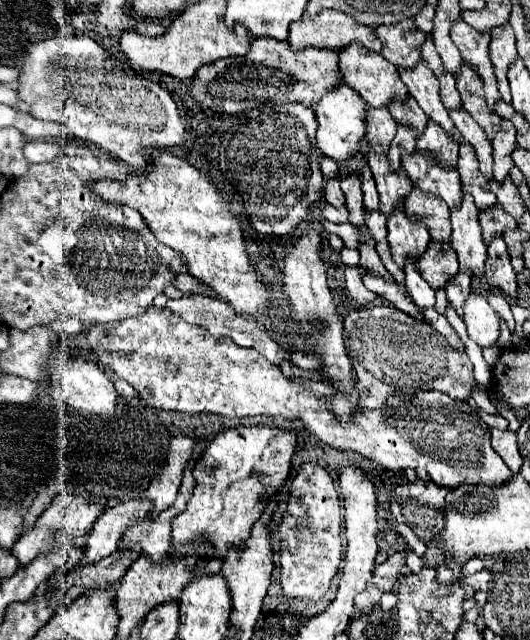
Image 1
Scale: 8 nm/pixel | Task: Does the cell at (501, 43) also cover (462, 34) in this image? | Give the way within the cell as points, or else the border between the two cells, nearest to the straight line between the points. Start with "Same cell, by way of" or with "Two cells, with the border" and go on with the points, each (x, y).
Two cells, with the border (490, 33), (491, 43), (489, 46), (489, 56), (494, 68), (494, 73), (497, 79), (497, 86), (501, 95), (501, 100)

